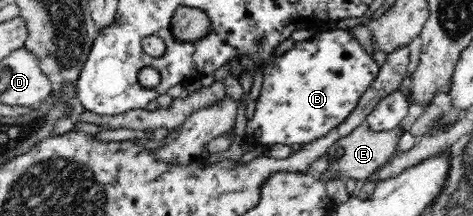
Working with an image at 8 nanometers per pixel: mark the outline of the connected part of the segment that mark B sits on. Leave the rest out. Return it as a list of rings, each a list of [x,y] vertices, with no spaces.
[[[351,29],[325,30],[297,42],[264,67],[262,90],[255,115],[247,123],[247,137],[263,146],[311,144],[351,116],[380,67]]]

